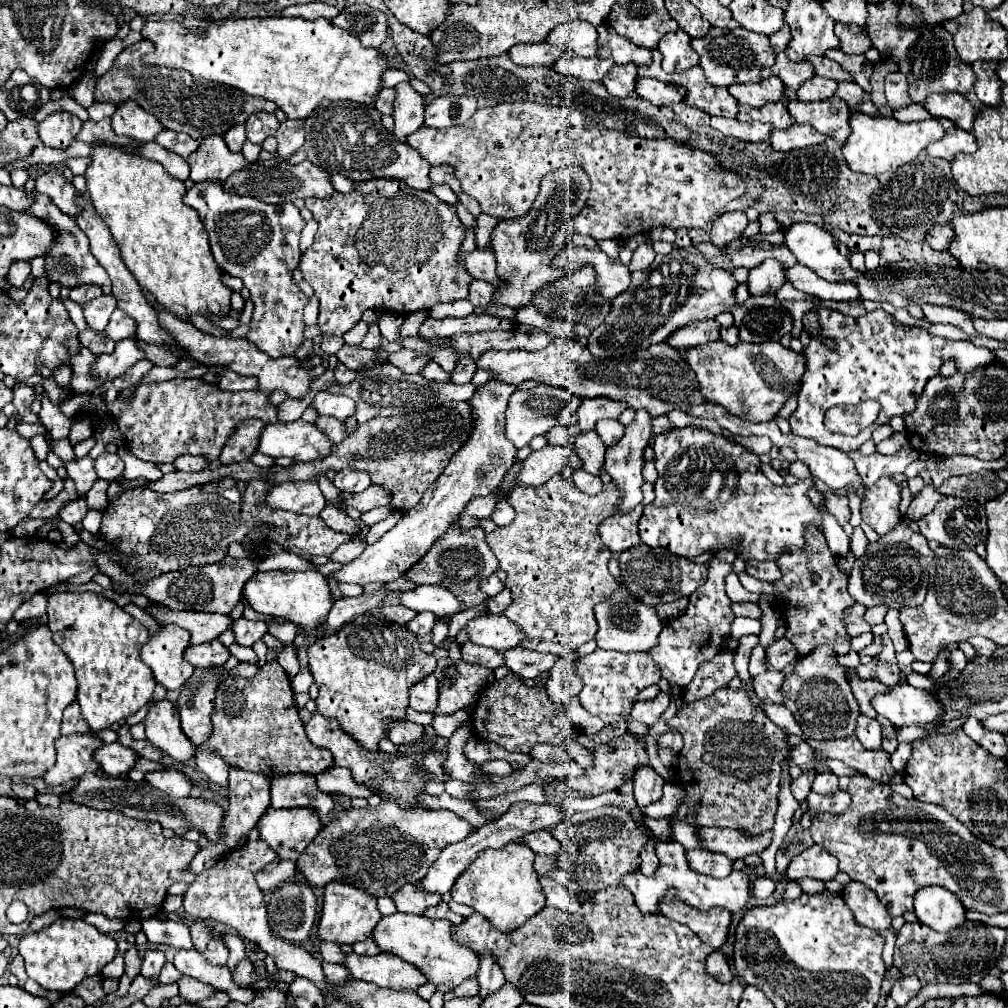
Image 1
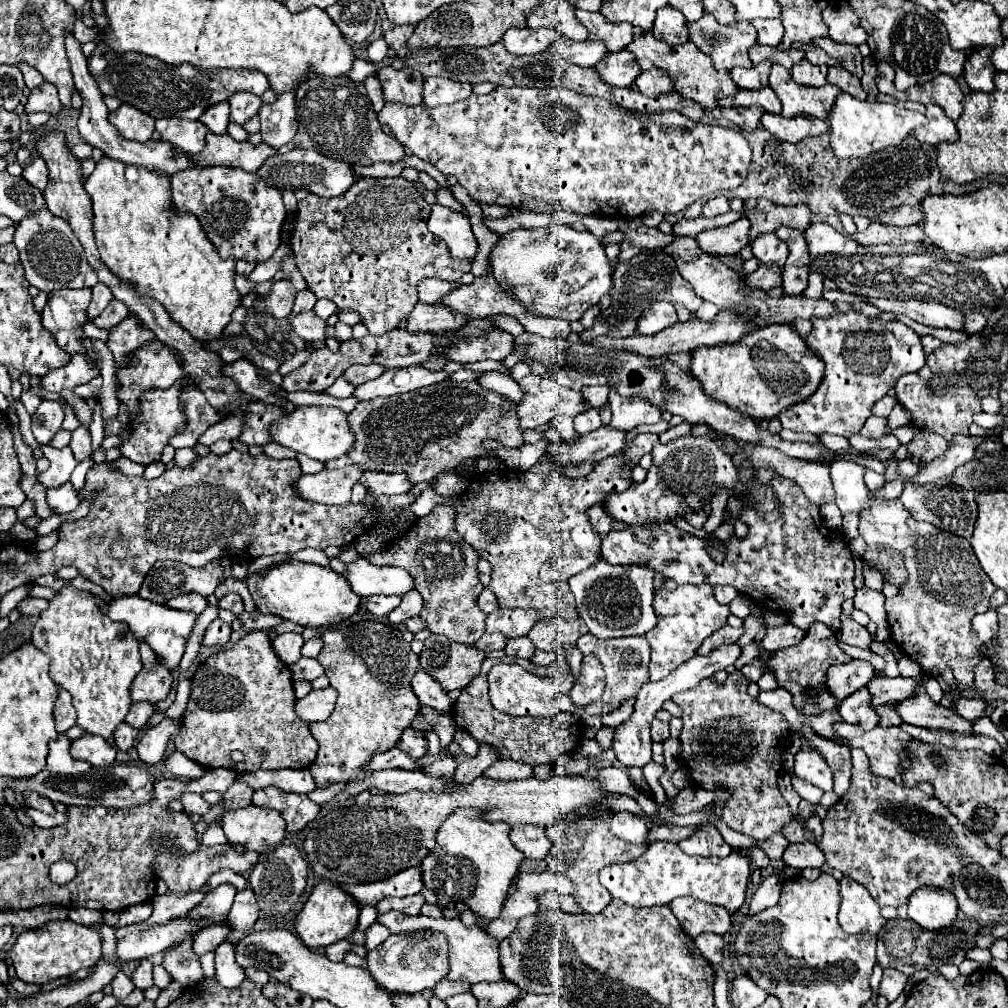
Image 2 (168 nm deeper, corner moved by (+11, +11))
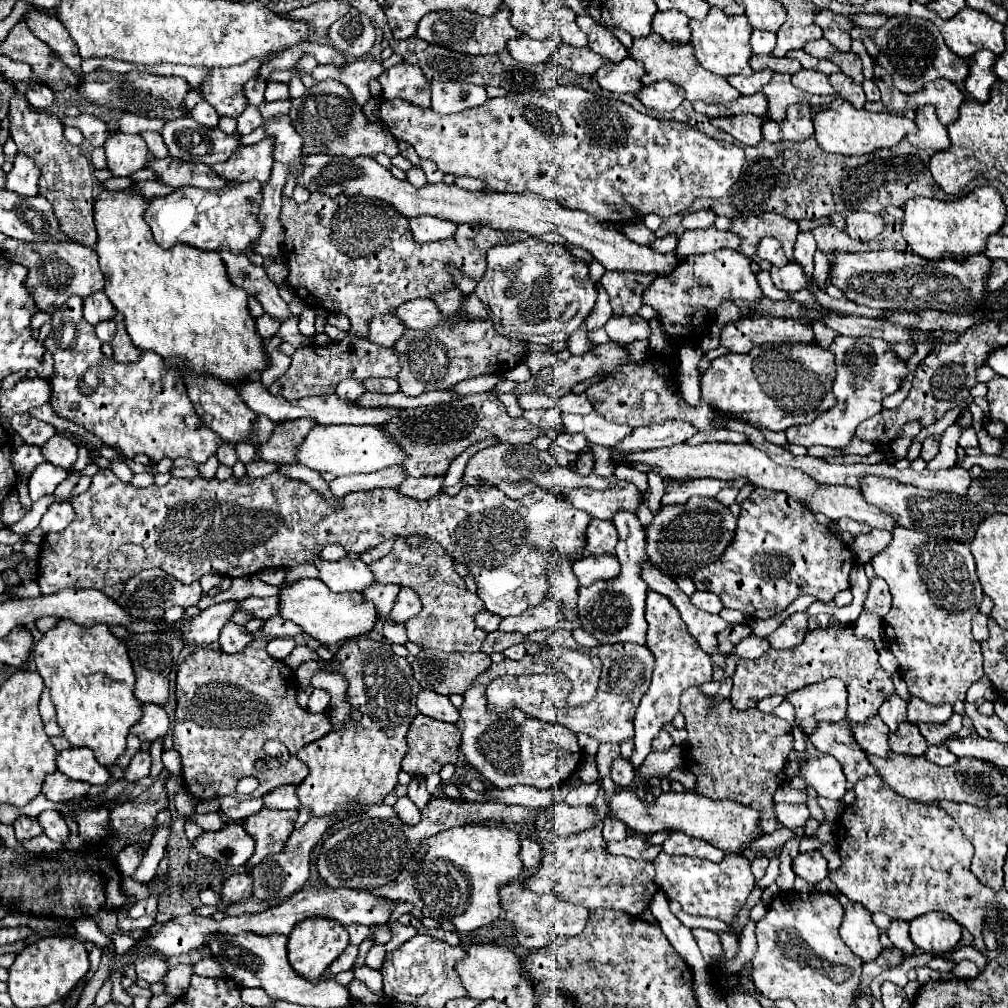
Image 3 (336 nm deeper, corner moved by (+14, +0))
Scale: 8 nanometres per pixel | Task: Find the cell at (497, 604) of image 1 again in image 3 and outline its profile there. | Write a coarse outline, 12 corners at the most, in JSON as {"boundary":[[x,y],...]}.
{"boundary":[[480,610],[476,624],[486,632],[498,630],[502,618]]}

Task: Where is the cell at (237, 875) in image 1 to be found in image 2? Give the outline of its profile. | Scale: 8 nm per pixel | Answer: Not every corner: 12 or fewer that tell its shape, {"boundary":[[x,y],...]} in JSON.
{"boundary":[[249,887],[237,891],[229,927],[253,931],[259,907]]}

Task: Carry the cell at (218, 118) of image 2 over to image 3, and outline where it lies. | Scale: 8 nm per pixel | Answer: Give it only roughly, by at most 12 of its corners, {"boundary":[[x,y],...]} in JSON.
{"boundary":[[198,102],[190,116],[208,126],[218,126],[218,112],[208,102]]}

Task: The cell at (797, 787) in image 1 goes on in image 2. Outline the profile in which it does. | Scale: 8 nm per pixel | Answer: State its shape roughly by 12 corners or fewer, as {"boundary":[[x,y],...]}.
{"boundary":[[799,751],[793,771],[823,791],[833,789],[831,769],[817,751]]}

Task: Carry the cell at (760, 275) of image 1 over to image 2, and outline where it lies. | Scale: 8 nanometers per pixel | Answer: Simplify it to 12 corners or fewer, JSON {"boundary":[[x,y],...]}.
{"boundary":[[775,233],[751,243],[761,265],[785,265],[789,249]]}

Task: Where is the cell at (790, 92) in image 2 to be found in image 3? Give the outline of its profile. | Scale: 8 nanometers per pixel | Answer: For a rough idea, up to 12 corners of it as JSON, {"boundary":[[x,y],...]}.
{"boundary":[[774,74],[764,88],[768,116],[784,120],[790,104],[806,100],[790,74]]}

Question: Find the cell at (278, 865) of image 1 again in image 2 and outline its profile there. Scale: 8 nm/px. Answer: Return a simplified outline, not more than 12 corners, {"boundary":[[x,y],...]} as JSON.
{"boundary":[[229,845],[157,857],[169,891],[199,891],[219,869],[247,873],[259,855]]}

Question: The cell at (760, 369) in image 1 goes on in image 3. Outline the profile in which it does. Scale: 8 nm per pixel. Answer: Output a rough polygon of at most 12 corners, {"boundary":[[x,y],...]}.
{"boundary":[[762,344],[712,360],[702,400],[782,432],[836,404],[834,354]]}

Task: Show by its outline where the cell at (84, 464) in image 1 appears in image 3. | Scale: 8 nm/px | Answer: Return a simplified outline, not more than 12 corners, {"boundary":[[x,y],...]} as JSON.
{"boundary":[[40,464],[28,480],[30,498],[48,496],[68,472]]}

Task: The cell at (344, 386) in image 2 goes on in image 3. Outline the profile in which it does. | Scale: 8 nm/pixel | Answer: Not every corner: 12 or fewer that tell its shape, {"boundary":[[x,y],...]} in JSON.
{"boundary":[[342,380],[336,388],[340,398],[360,398],[362,380]]}

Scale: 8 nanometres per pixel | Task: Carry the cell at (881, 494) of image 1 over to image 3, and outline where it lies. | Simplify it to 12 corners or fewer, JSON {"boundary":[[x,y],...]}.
{"boundary":[[896,526],[870,562],[910,694],[954,704],[984,676],[984,596],[962,542]]}

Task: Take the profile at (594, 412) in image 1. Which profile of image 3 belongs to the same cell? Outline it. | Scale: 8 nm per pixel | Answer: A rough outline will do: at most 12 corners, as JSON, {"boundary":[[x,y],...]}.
{"boundary":[[584,394],[558,398],[560,412],[588,414],[594,410]]}

